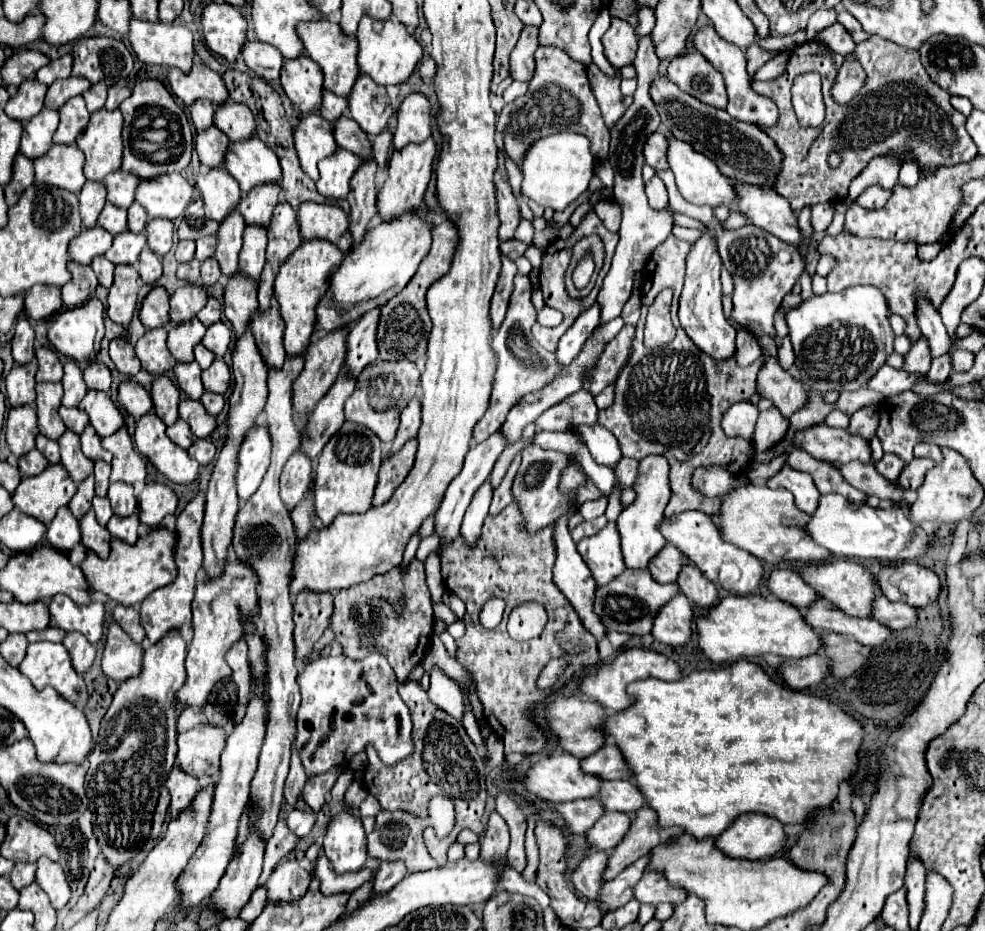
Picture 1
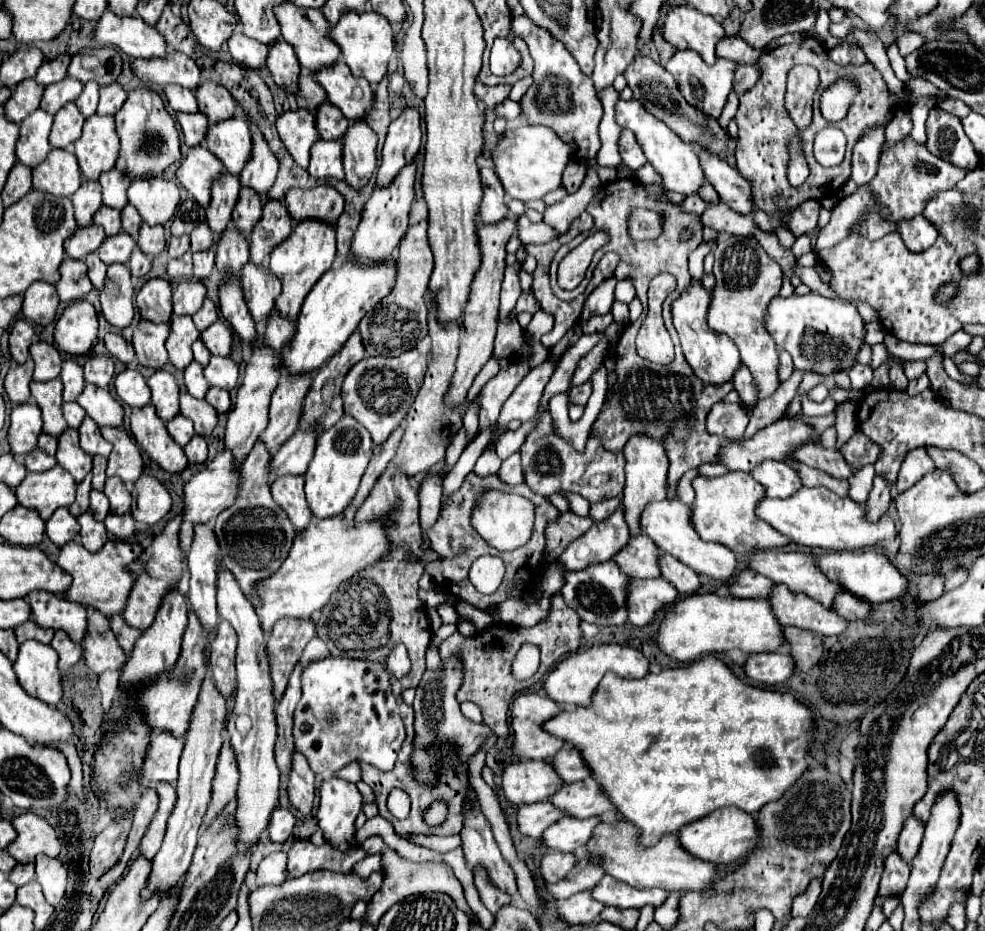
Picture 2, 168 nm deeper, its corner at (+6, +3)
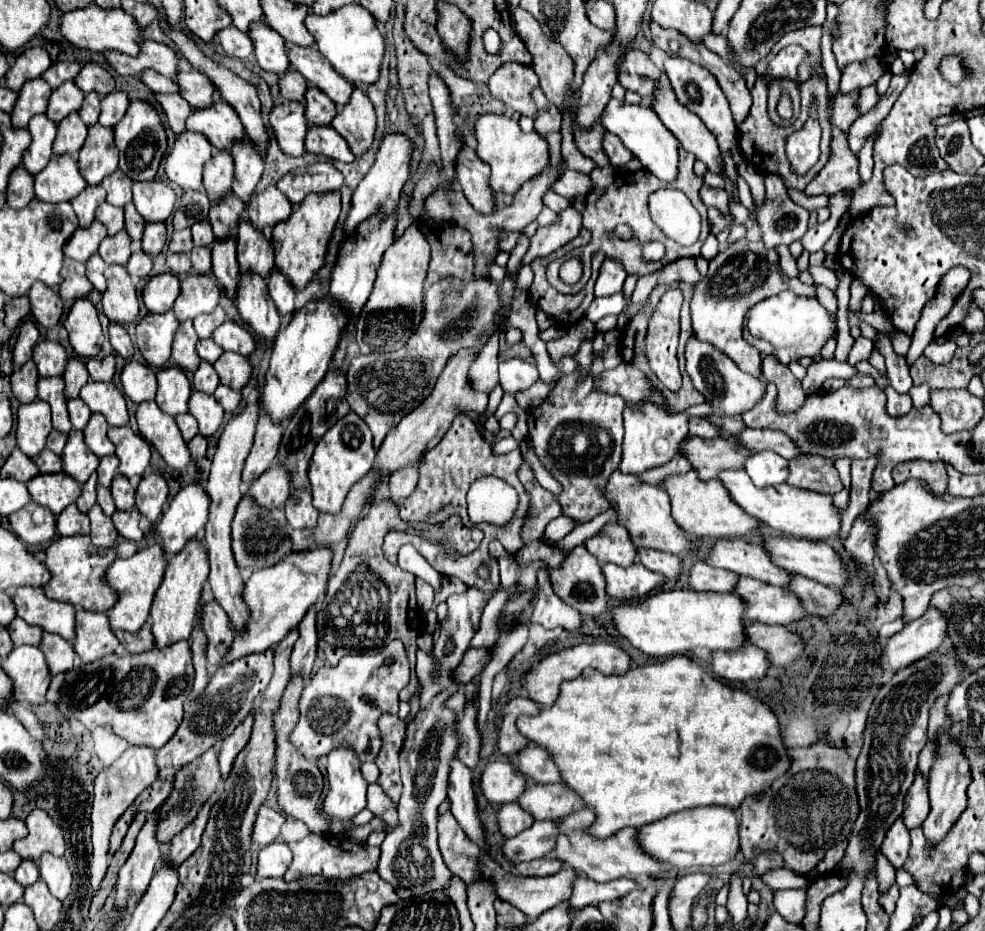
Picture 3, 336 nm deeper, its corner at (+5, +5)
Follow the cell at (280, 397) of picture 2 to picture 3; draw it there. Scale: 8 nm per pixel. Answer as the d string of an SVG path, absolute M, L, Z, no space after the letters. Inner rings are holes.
M261 413L259 423L257 423L257 433L255 433L255 443L251 447L251 453L245 461L243 467L243 483L249 485L257 475L267 471L279 451L281 437L283 437L285 423L277 423L269 417L269 413Z

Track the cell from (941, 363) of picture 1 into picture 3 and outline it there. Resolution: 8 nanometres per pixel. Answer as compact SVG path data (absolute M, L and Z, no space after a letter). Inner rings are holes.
M887 387L885 389L885 395L887 395L887 413L893 415L893 417L899 417L899 415L907 415L913 407L913 401L911 401L911 395L903 395L903 393L897 393L893 387Z

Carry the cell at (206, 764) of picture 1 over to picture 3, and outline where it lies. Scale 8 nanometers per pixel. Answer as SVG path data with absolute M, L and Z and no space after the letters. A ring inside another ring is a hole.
M127 747L127 751L107 769L103 769L95 779L95 801L93 801L93 861L91 861L91 885L99 889L101 879L107 871L107 849L109 849L109 835L115 821L127 811L127 807L137 799L137 795L147 789L157 779L157 751L153 747Z

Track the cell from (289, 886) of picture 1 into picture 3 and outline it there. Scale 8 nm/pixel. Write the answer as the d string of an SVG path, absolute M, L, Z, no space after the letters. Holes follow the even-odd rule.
M275 841L259 851L257 875L259 877L283 877L291 863L291 851L285 843Z

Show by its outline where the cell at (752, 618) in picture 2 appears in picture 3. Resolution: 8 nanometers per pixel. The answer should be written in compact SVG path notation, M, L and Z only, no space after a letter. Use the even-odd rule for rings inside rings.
M677 589L677 591L663 591L657 595L651 595L639 603L623 605L613 611L615 627L631 641L633 647L643 651L651 657L673 657L683 655L695 647L707 647L711 651L729 651L745 645L749 641L745 633L745 601L735 593L701 593L693 589Z

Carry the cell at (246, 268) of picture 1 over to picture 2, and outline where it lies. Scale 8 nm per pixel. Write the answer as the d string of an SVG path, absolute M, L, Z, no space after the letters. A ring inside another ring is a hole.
M242 187L230 225L248 235L252 231L252 227L256 225L256 221L260 221L260 213L262 213L262 199L256 197L256 193L252 193L252 189Z

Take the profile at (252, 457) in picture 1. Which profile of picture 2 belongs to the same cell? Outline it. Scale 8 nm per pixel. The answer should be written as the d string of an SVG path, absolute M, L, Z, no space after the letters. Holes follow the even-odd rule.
M220 451L214 461L210 461L200 473L196 473L186 485L184 485L184 509L182 509L182 519L200 525L210 519L216 519L218 513L222 513L232 501L236 501L238 493L238 483L240 483L240 473L232 473L232 453L230 451Z

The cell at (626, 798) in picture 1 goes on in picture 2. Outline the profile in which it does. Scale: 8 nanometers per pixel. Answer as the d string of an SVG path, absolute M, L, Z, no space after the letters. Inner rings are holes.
M592 777L560 787L552 797L548 797L548 801L566 817L576 819L600 817L604 811L614 811L614 805L600 793L600 787Z

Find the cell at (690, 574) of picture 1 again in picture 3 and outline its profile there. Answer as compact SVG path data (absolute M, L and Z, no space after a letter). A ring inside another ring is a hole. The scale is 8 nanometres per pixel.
M643 547L643 549L637 551L637 557L647 569L661 573L667 579L677 579L681 575L681 559L677 555Z

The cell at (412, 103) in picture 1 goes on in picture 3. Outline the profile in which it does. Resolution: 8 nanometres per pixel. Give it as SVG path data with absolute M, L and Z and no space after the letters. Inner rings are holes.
M389 133L381 147L379 147L379 153L377 153L377 161L375 165L371 167L371 171L363 177L363 181L359 183L359 187L355 189L353 193L353 207L351 207L351 213L345 221L345 239L353 233L353 229L365 221L369 215L377 213L379 207L383 207L383 213L393 213L397 203L399 203L399 197L401 197L401 189L405 185L405 181L409 179L409 173L411 173L411 155L413 155L413 141L407 139L403 133Z

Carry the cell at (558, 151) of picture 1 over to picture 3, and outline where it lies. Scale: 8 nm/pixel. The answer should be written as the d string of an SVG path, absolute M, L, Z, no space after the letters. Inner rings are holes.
M483 115L475 123L477 135L477 155L491 167L491 187L495 193L515 195L523 183L539 177L549 169L549 145L537 133L523 133L519 123L505 115Z

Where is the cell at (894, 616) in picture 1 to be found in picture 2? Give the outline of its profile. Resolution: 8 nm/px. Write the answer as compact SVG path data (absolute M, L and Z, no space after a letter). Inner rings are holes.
M846 591L836 593L832 609L840 617L844 617L846 621L858 621L858 619L866 619L870 615L870 603L858 599L858 597L854 597L852 593L846 593Z

